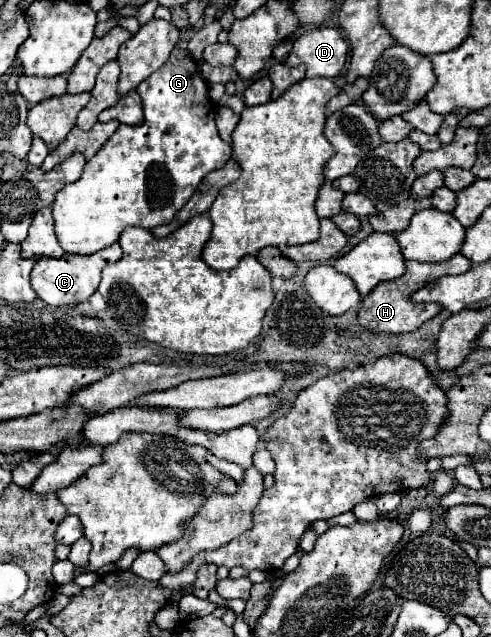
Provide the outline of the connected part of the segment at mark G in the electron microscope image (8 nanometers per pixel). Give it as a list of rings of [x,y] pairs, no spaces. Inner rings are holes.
[[[173,49],[169,59],[155,71],[151,73],[151,77],[147,77],[145,81],[139,83],[137,87],[137,93],[141,95],[143,99],[143,109],[145,109],[145,121],[141,125],[119,125],[117,131],[107,139],[107,143],[99,149],[99,153],[95,153],[95,157],[91,157],[87,163],[85,163],[85,169],[83,169],[83,175],[79,181],[71,183],[71,185],[65,185],[57,195],[55,195],[55,201],[53,201],[53,219],[55,219],[55,235],[57,235],[57,241],[59,245],[63,247],[65,253],[79,253],[79,255],[91,255],[107,245],[113,245],[121,231],[125,227],[143,227],[143,229],[153,229],[157,225],[163,225],[163,223],[169,223],[175,213],[189,201],[189,197],[193,195],[195,187],[199,185],[199,181],[215,171],[215,169],[221,169],[229,159],[231,159],[231,145],[225,143],[219,133],[217,133],[217,127],[215,127],[215,115],[217,115],[217,105],[211,101],[209,97],[209,85],[207,81],[201,77],[201,71],[199,71],[199,65],[193,61],[193,57],[189,57],[189,53],[185,49]]]

